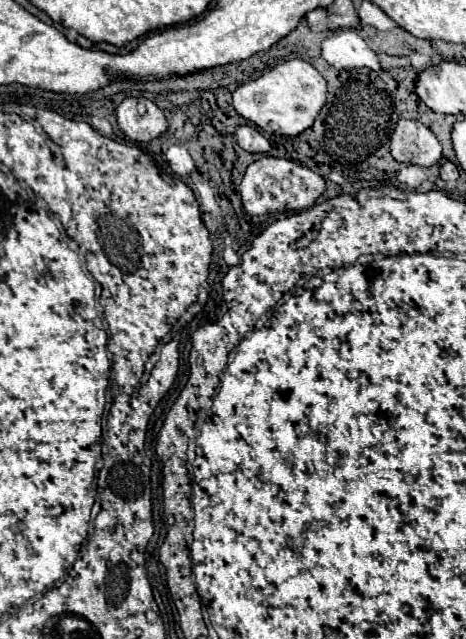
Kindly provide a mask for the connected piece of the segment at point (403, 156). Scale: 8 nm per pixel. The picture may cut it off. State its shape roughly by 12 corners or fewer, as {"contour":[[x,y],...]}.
{"contour":[[401,117],[391,155],[431,167],[441,143],[421,121]]}

